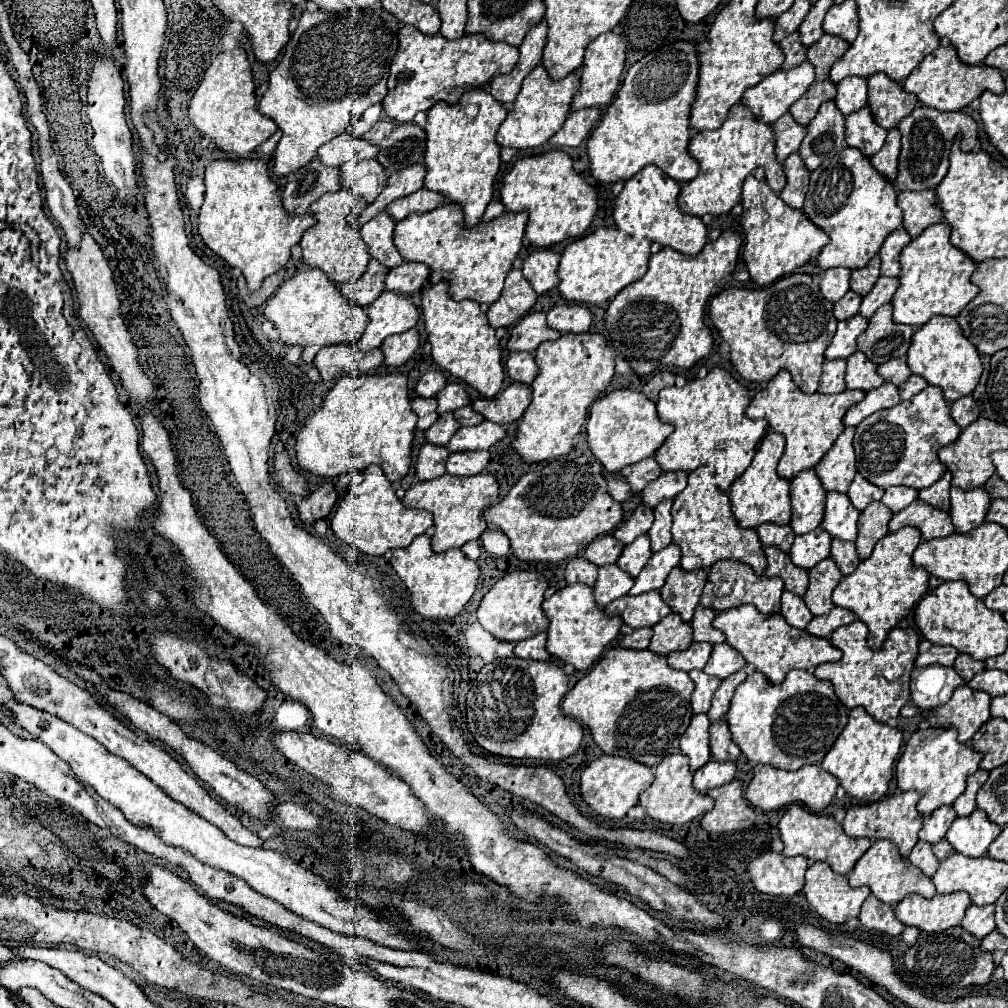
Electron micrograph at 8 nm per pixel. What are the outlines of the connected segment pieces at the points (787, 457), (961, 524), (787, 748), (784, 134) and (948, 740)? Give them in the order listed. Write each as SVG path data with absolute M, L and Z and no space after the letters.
M781 370L765 388L765 392L755 394L751 404L747 406L749 418L765 418L769 428L773 432L779 432L785 436L785 454L779 460L777 474L781 478L795 478L799 472L815 468L819 460L827 454L827 450L833 446L837 436L843 432L843 416L845 412L861 402L865 398L859 390L845 390L839 394L803 394L795 382L791 380L791 374L787 370Z
M951 488L951 508L949 516L955 526L955 532L965 534L979 524L983 524L985 514L989 510L989 494L983 488L977 490L959 490Z
M791 670L781 684L767 682L759 672L747 676L747 680L737 686L725 720L731 740L751 762L781 770L799 770L823 760L845 728L847 716L849 710L839 704L827 680L817 680L805 670Z
M783 114L779 120L771 126L775 130L775 156L783 162L789 154L797 152L801 146L801 140L807 132L805 126L791 120L791 114Z
M951 728L917 730L909 738L909 742L895 766L897 786L901 790L911 790L911 788L917 790L919 792L917 810L921 814L931 814L939 806L953 804L959 798L959 794L963 794L965 780L969 774L973 774L979 768L981 758L983 756L979 752L975 752L971 746L957 742L957 732Z

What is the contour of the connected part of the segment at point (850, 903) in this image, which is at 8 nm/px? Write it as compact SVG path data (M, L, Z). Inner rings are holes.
M815 862L805 874L805 898L809 906L827 922L845 924L859 916L861 904L871 894L869 888L851 888L845 876L837 876L827 862Z

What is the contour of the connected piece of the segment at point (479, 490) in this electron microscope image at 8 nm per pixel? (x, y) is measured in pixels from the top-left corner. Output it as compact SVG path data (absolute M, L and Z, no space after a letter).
M443 474L435 480L417 482L403 496L403 506L411 510L429 510L435 520L435 534L431 548L433 552L445 552L449 548L461 548L463 544L477 540L485 532L483 510L495 504L499 498L499 484L491 474L475 474L475 476L451 476Z

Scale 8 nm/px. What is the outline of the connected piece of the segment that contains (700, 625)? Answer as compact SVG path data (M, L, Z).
M701 604L695 608L695 616L691 620L693 642L709 642L709 644L721 644L721 642L725 642L723 632L715 630L711 626L713 618L715 618L715 612L711 608L705 608Z

